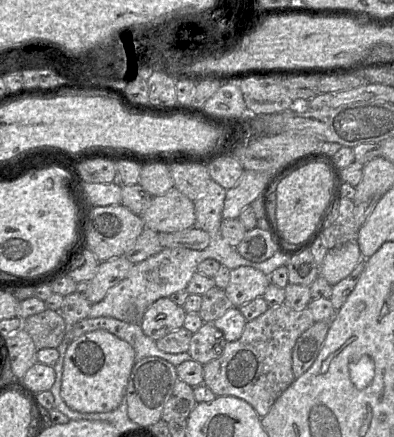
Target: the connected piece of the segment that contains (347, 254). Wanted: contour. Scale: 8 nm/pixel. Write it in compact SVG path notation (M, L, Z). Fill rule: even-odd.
M348 242L340 247L328 250L320 266L320 275L333 286L346 278L362 261L357 242Z

